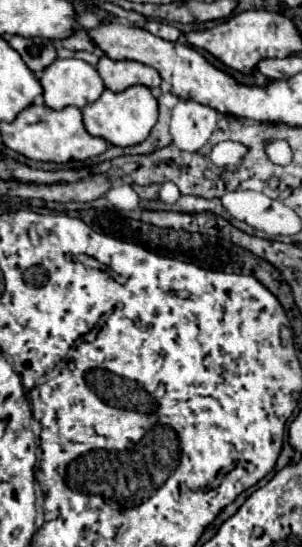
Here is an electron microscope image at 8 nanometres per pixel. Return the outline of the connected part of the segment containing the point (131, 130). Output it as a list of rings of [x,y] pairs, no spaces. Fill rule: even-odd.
[[[134,85],[120,93],[112,93],[110,89],[106,89],[98,101],[82,109],[82,115],[84,115],[84,125],[90,135],[102,137],[118,147],[130,147],[130,145],[142,143],[148,137],[150,129],[154,127],[158,119],[158,103],[152,91],[144,85]]]

